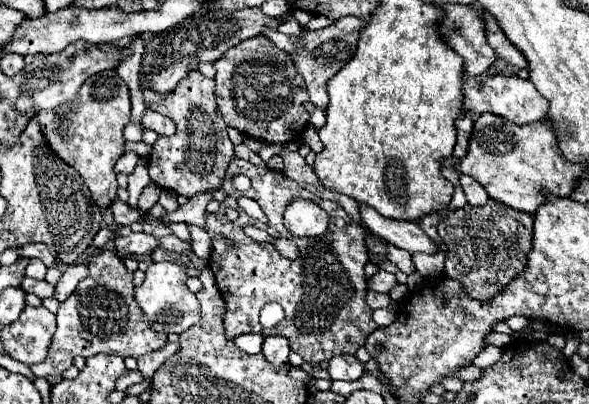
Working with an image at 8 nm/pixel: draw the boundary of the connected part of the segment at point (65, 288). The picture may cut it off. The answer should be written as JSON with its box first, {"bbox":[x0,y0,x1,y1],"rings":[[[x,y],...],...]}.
{"bbox":[53,265,89,303],"rings":[[[71,265],[71,267],[61,275],[59,283],[55,285],[55,295],[53,295],[53,297],[55,297],[59,303],[63,303],[63,301],[75,291],[77,283],[79,283],[81,279],[85,279],[87,275],[89,275],[87,265]]]}

